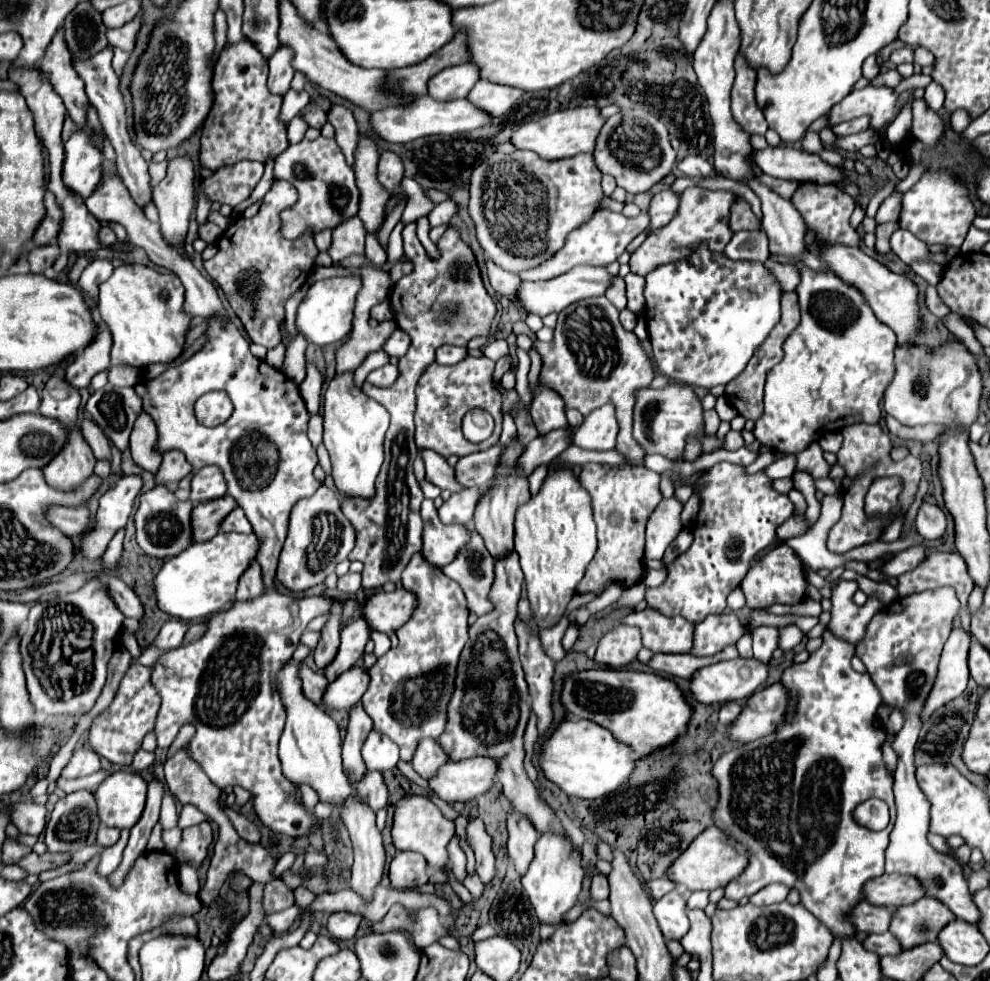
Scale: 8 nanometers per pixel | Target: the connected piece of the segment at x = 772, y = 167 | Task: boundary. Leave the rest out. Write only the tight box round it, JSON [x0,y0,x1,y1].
[751,147,841,183]

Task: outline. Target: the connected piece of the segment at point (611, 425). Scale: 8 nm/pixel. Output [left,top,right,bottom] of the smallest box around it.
[573,405,619,451]

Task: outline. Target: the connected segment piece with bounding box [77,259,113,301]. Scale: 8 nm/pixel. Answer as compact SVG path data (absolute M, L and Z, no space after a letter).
M95 259L91 265L85 267L85 271L81 273L77 285L81 287L81 291L89 293L93 297L93 301L97 301L99 283L109 279L111 273L113 273L113 265L111 265L109 259Z

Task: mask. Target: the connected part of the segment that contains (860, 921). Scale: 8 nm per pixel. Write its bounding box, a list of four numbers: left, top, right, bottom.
[849,901,891,933]

